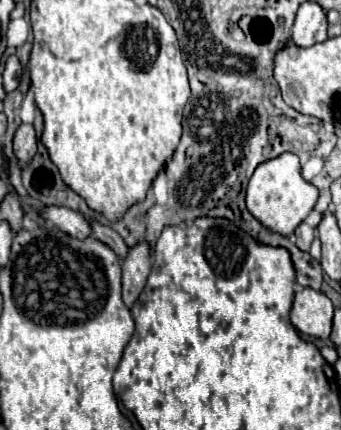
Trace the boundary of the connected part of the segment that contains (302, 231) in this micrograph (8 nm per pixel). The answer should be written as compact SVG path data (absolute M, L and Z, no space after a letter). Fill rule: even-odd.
M300 223L296 229L296 247L300 251L310 251L312 241L314 241L314 229L308 227L306 223Z

